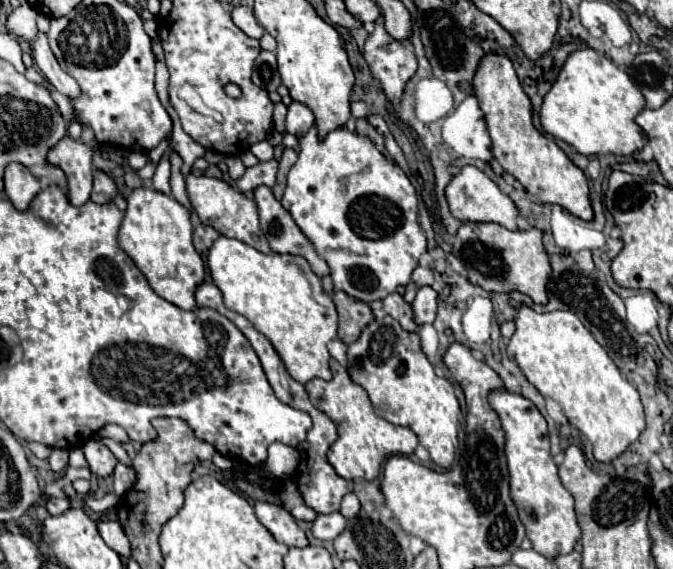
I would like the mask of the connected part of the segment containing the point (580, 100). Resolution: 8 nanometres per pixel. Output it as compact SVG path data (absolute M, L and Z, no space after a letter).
M586 47L574 51L564 63L556 83L544 97L540 121L546 133L566 141L582 155L632 155L648 143L634 121L644 107L644 95L628 73L620 71L604 53Z

